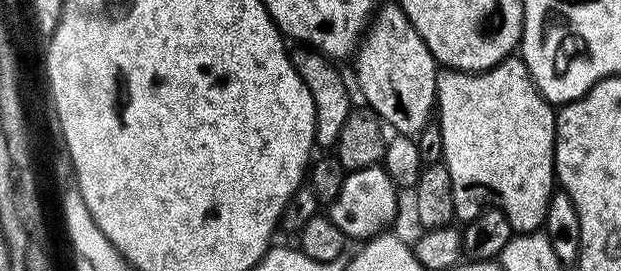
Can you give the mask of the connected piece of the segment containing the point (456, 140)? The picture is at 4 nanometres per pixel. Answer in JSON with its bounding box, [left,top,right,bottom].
[436,55,556,234]

